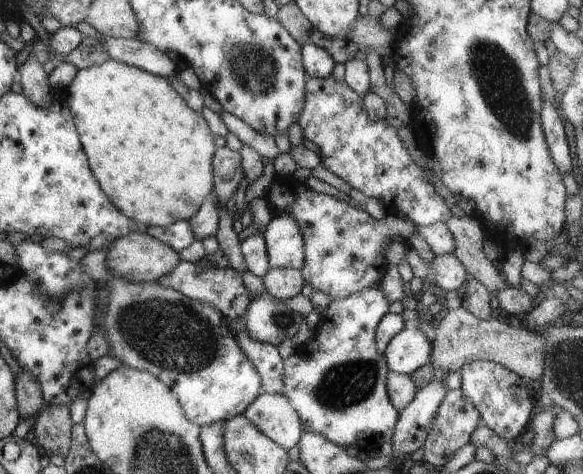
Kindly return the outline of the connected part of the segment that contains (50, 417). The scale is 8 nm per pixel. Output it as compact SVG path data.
M48 406L41 412L32 426L38 446L49 456L66 457L71 448L73 423L68 406Z

